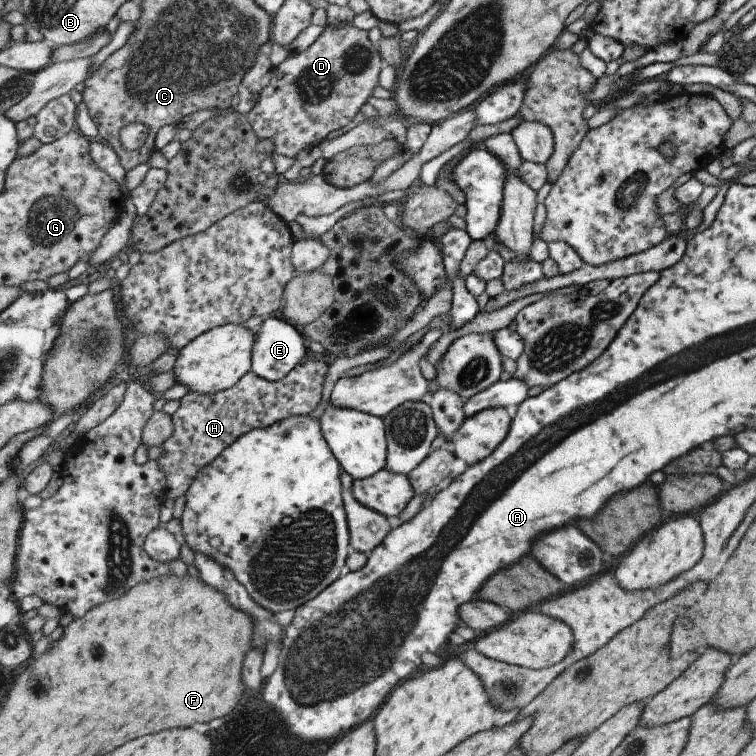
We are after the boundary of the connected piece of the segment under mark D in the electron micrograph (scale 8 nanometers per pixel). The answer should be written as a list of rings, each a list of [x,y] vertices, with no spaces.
[[[351,24],[335,27],[334,25],[328,25],[328,27],[318,36],[316,41],[304,51],[295,53],[290,52],[286,59],[277,65],[273,70],[272,79],[269,86],[266,86],[259,94],[259,99],[254,108],[247,114],[251,126],[254,128],[255,134],[259,139],[268,138],[274,143],[274,150],[276,154],[295,158],[302,150],[309,147],[320,146],[325,141],[327,136],[333,132],[333,130],[339,130],[339,128],[345,128],[353,122],[353,118],[359,114],[359,110],[363,110],[363,104],[369,100],[369,96],[373,94],[373,88],[379,86],[381,79],[381,71],[385,62],[382,60],[382,54],[379,48],[375,48],[367,36],[366,30],[361,30]]]

